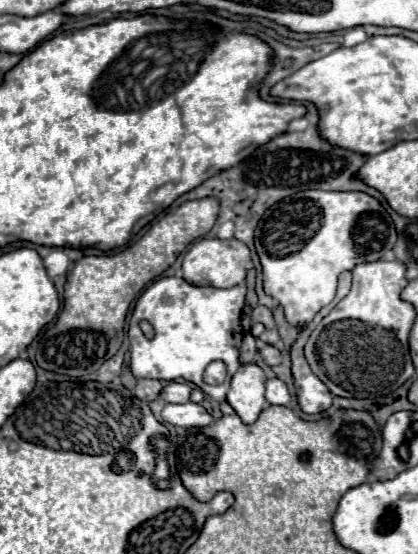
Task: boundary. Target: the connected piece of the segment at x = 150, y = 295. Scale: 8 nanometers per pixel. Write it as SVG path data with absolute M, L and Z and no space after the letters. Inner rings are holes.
M164 276L154 280L138 298L132 318L130 318L130 370L136 378L154 380L178 380L184 378L218 402L226 400L228 384L232 374L240 368L238 350L242 344L242 310L246 298L246 284L216 290L202 288L184 282L180 276ZM146 320L154 328L154 338L148 340L140 330L140 322ZM214 360L222 360L228 368L228 376L222 386L210 386L204 382L202 374L206 366Z

